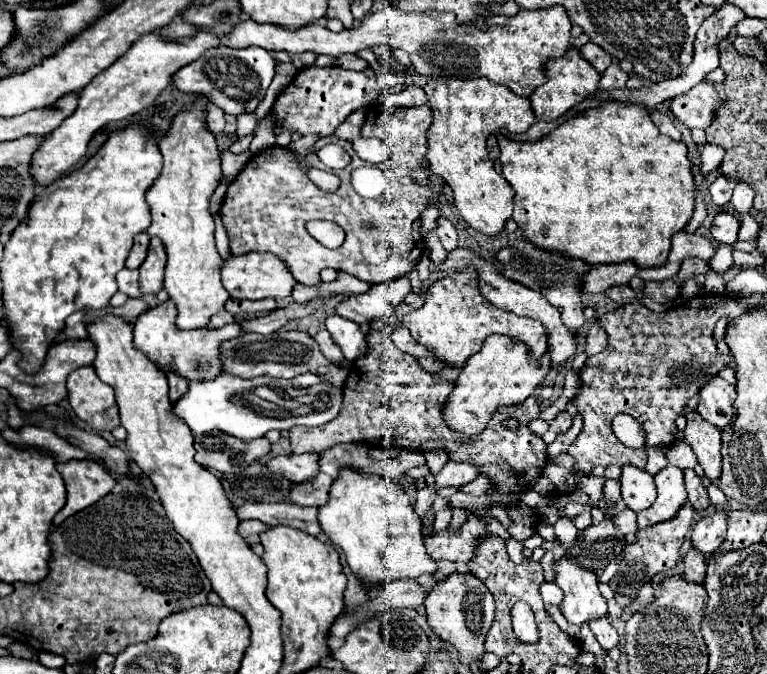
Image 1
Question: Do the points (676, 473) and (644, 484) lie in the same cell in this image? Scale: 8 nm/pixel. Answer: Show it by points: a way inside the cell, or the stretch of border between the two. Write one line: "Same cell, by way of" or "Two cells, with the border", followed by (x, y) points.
Two cells, with the border (636, 513), (651, 508), (652, 504), (654, 504), (654, 502), (656, 501), (657, 490), (654, 482), (654, 475)

